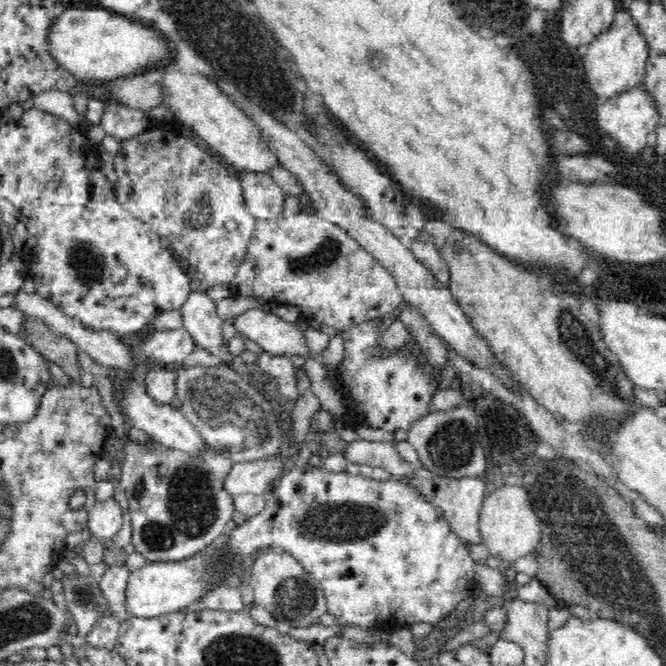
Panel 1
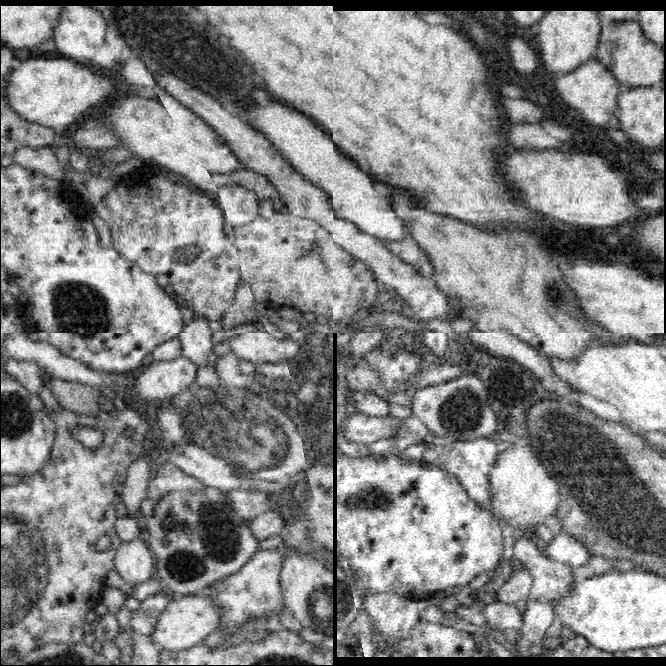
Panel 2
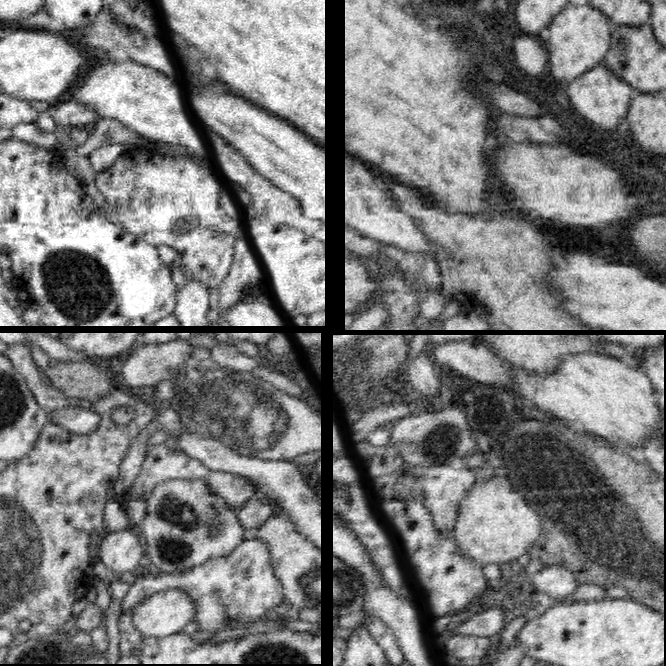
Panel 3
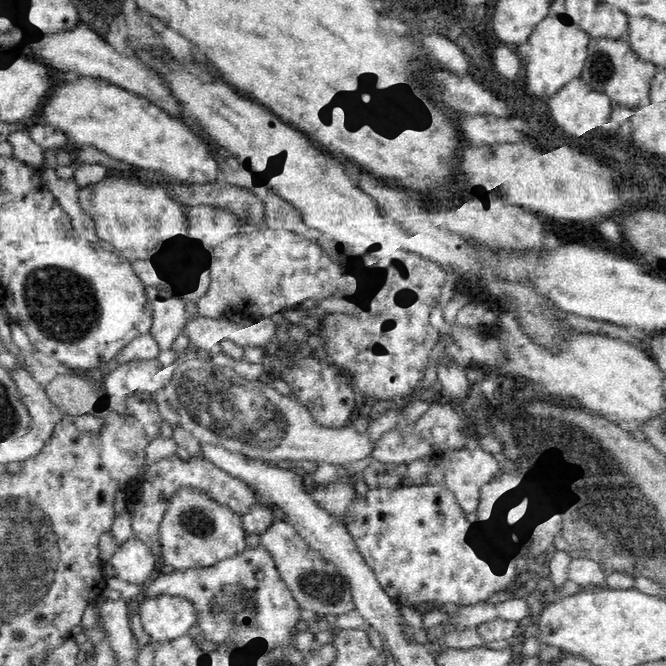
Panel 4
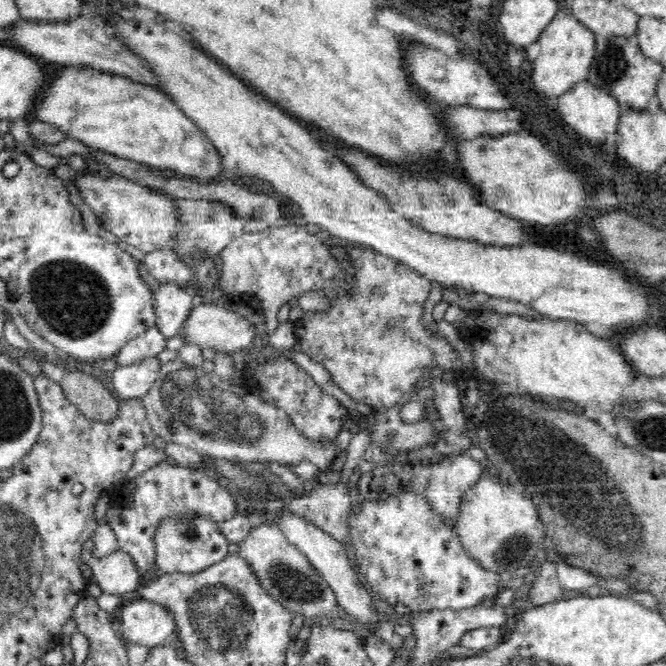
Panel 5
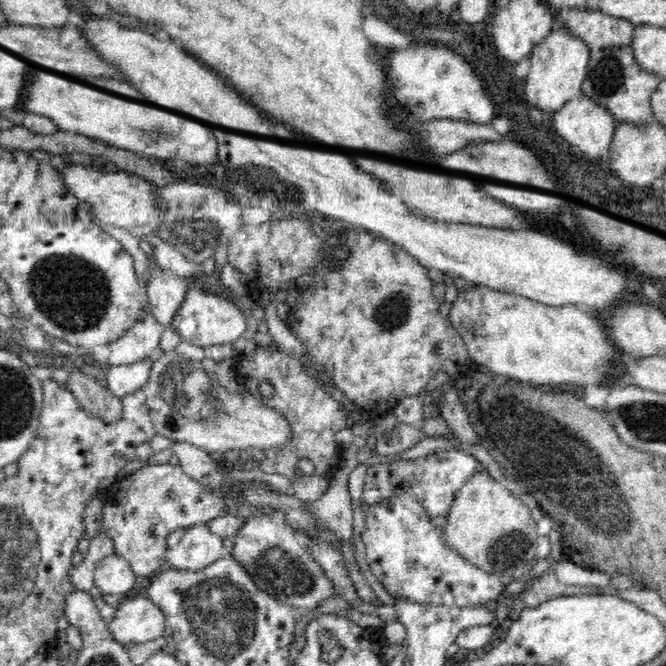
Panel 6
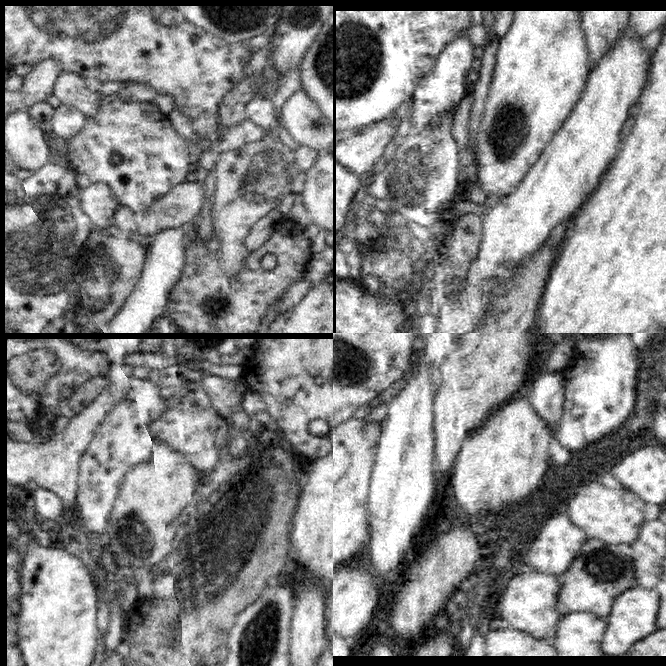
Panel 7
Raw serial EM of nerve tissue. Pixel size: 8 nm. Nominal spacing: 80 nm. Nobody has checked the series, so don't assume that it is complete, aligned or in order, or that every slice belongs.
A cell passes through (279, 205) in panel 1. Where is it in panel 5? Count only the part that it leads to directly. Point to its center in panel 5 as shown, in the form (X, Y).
(209, 225)

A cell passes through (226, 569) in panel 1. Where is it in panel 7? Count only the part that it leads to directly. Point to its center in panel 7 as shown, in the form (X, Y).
(28, 148)

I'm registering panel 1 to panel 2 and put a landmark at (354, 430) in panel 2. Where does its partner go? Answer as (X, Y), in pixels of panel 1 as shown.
(339, 452)

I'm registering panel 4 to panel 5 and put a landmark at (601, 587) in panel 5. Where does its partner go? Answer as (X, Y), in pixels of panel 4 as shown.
(612, 582)

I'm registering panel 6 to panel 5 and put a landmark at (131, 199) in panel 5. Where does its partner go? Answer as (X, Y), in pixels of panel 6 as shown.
(134, 189)

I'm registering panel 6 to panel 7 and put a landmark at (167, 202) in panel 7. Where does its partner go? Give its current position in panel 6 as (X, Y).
(198, 486)

